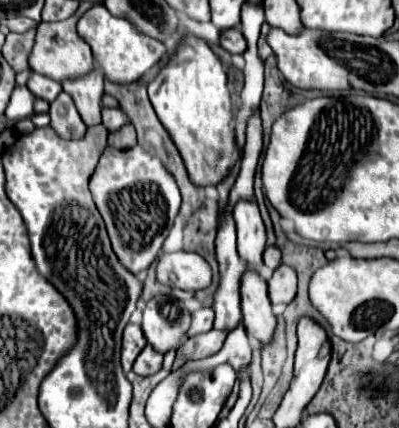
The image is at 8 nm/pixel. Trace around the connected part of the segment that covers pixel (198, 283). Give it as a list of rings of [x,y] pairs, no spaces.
[[[163,253],[157,263],[157,279],[183,291],[199,291],[211,285],[211,267],[197,253]]]

